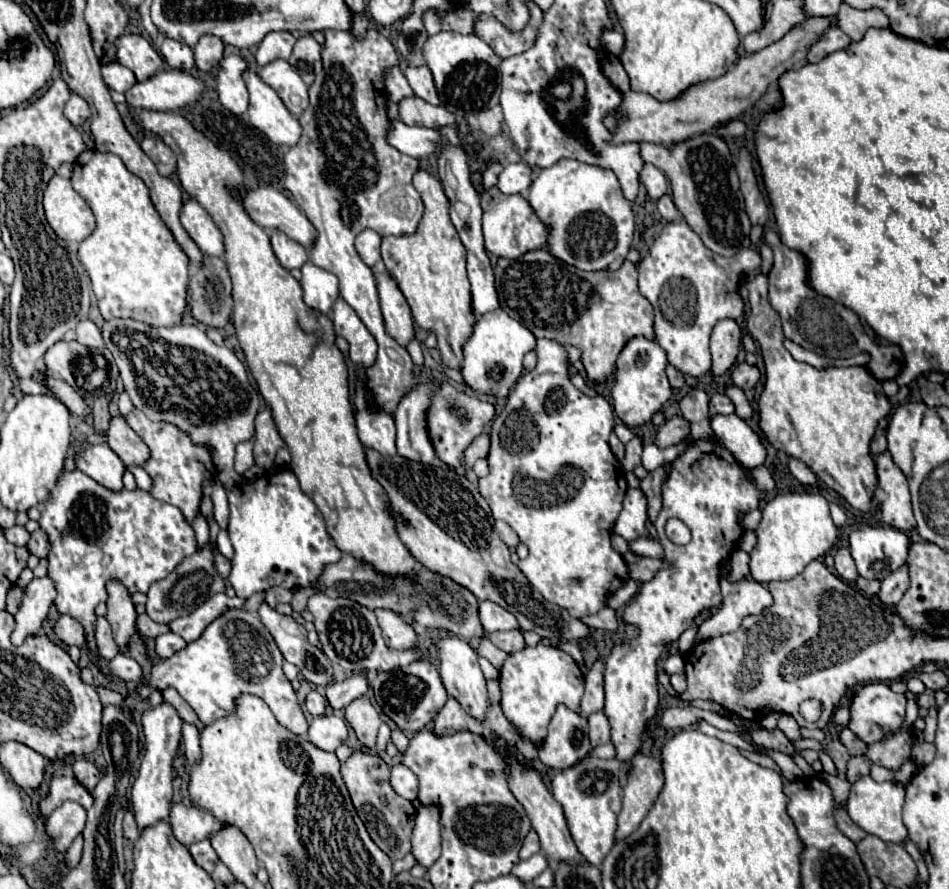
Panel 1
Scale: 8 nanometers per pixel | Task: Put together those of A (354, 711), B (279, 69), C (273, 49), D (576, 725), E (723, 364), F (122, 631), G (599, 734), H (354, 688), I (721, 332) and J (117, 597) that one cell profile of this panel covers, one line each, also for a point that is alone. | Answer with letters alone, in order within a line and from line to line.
A
B
C
D
E I
F J
G
H

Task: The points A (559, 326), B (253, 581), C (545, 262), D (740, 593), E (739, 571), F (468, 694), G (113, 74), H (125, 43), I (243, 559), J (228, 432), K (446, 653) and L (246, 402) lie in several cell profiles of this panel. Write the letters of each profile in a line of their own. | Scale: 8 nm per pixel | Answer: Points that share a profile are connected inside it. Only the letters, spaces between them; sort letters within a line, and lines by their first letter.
A C
B I
D
E
F K
G
H
J L

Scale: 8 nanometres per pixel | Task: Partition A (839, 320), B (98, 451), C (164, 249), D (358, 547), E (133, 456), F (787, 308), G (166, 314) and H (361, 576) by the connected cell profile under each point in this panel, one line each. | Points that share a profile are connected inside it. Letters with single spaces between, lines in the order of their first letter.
A F
B
C G
D
E
H

